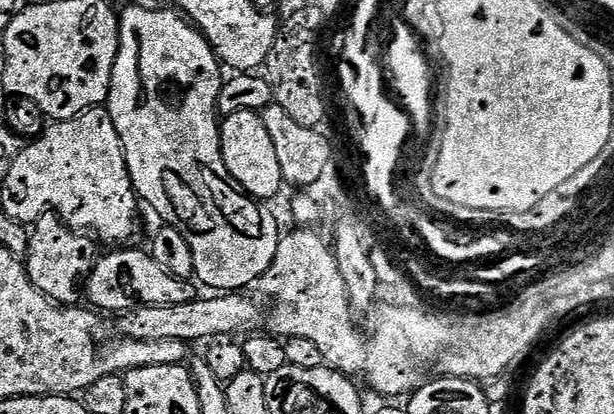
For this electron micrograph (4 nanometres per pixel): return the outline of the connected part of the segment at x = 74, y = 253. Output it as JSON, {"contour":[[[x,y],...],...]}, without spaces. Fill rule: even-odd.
{"contour":[[[48,213],[30,224],[25,266],[29,281],[54,303],[75,305],[80,302],[85,277],[90,275],[97,258],[97,243],[90,234],[71,230],[58,215]],[[80,295],[80,299],[79,299]]]}

